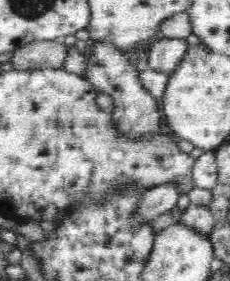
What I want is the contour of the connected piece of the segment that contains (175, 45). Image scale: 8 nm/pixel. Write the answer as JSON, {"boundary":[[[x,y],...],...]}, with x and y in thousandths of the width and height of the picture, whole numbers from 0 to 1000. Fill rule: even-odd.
{"boundary":[[[800,142],[674,146],[648,174],[648,242],[713,260],[761,260],[822,196],[826,167]]]}

